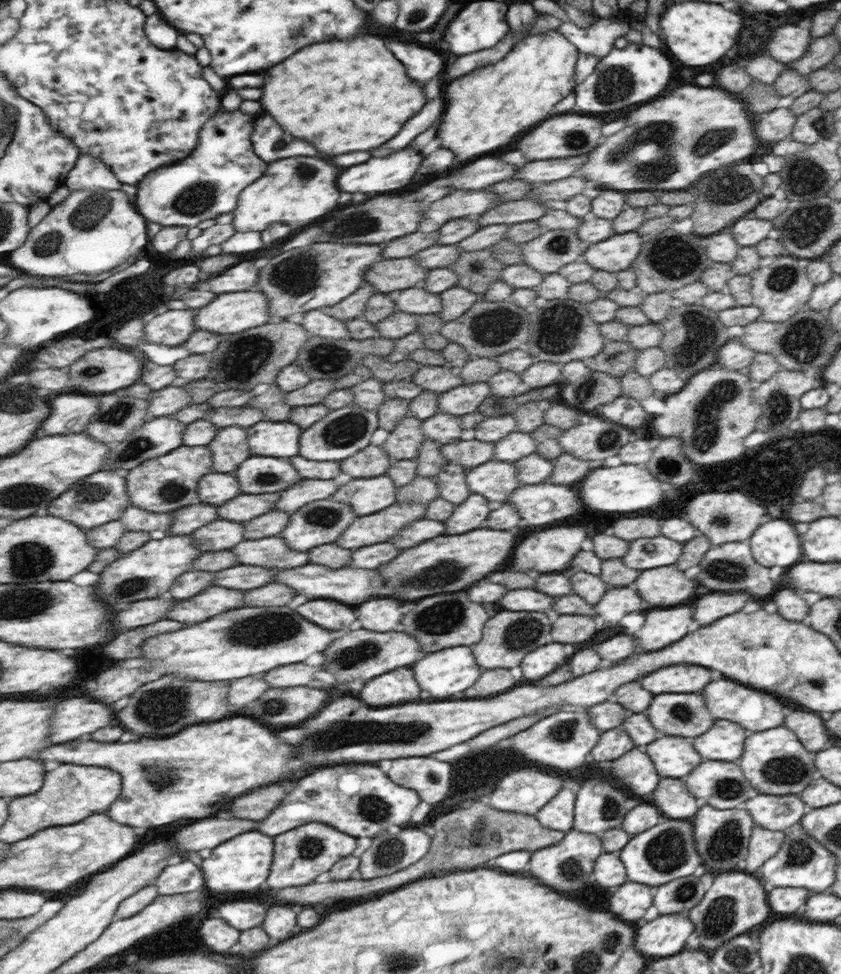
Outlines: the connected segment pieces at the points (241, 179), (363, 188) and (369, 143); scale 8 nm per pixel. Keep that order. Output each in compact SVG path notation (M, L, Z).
M220 108L202 127L198 146L186 159L173 166L162 166L150 172L151 176L138 184L136 204L148 222L163 226L188 226L195 228L205 220L233 213L240 195L251 183L266 174L267 162L254 149L253 130L259 116L241 110L227 112Z
M405 148L385 158L371 158L367 164L351 166L339 178L339 188L343 192L367 192L367 194L383 194L391 190L399 190L415 178L421 168L425 156L421 156L415 148Z
M363 36L363 38L355 38L355 40L335 40L335 42L323 42L323 44L315 44L315 46L307 46L303 48L303 52L297 52L295 56L291 56L291 60L285 60L283 64L277 64L271 68L271 80L267 80L267 84L263 86L265 96L263 96L263 106L265 110L293 136L297 138L305 138L309 142L313 142L321 152L327 154L347 154L347 152L359 152L359 150L373 150L379 148L383 144L387 144L391 138L395 138L407 120L411 120L425 104L427 104L427 96L423 92L423 88L409 78L407 68L393 56L393 52L385 46L385 42L377 36Z

